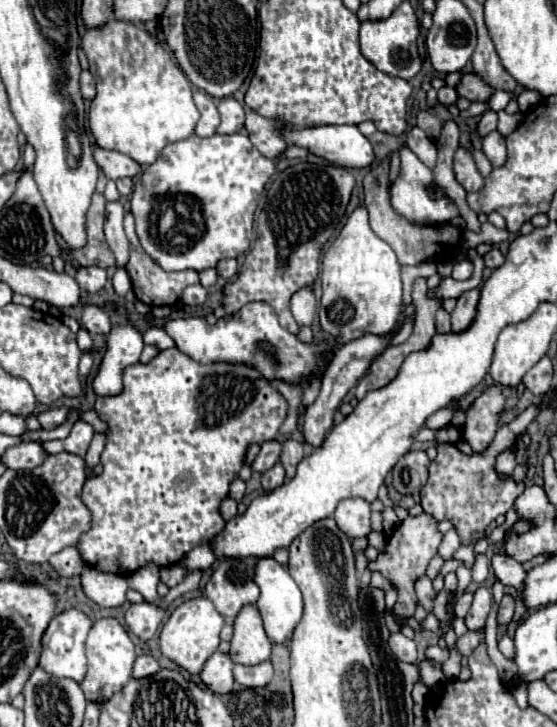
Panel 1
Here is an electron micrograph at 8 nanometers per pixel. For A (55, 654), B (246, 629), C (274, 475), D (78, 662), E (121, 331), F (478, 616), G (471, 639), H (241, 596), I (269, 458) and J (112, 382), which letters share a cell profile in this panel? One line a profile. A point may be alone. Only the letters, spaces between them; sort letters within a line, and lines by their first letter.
A D
B
C
E J
F
G
H
I

